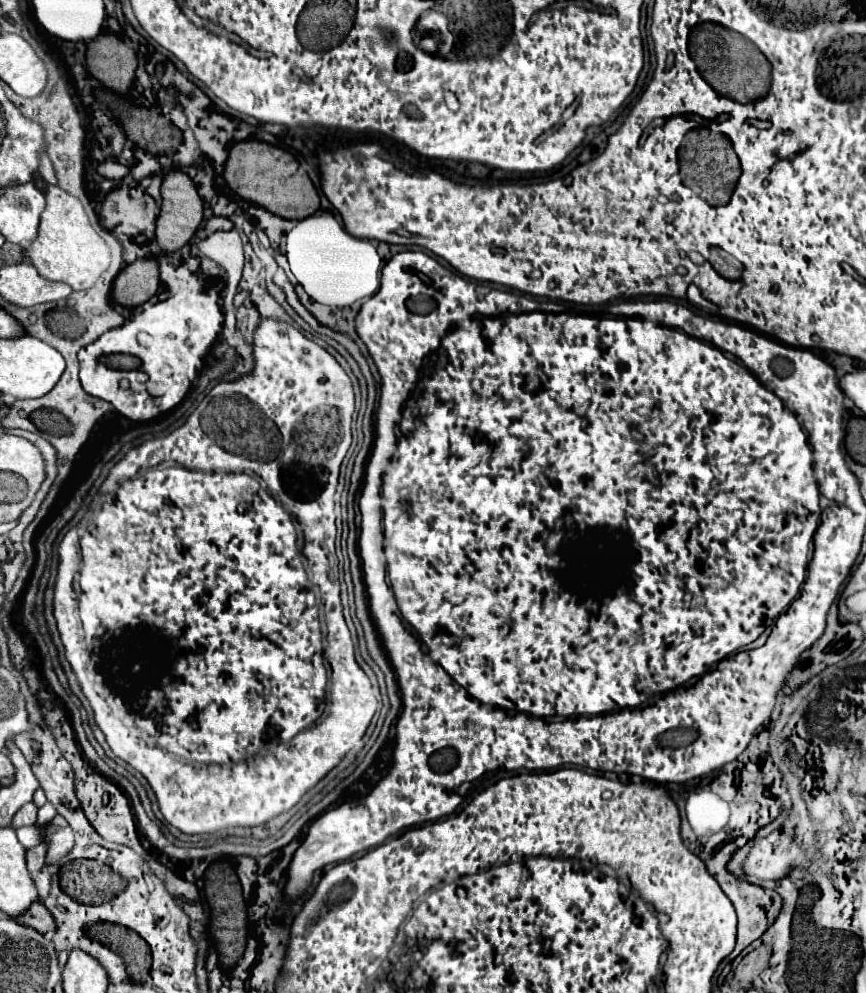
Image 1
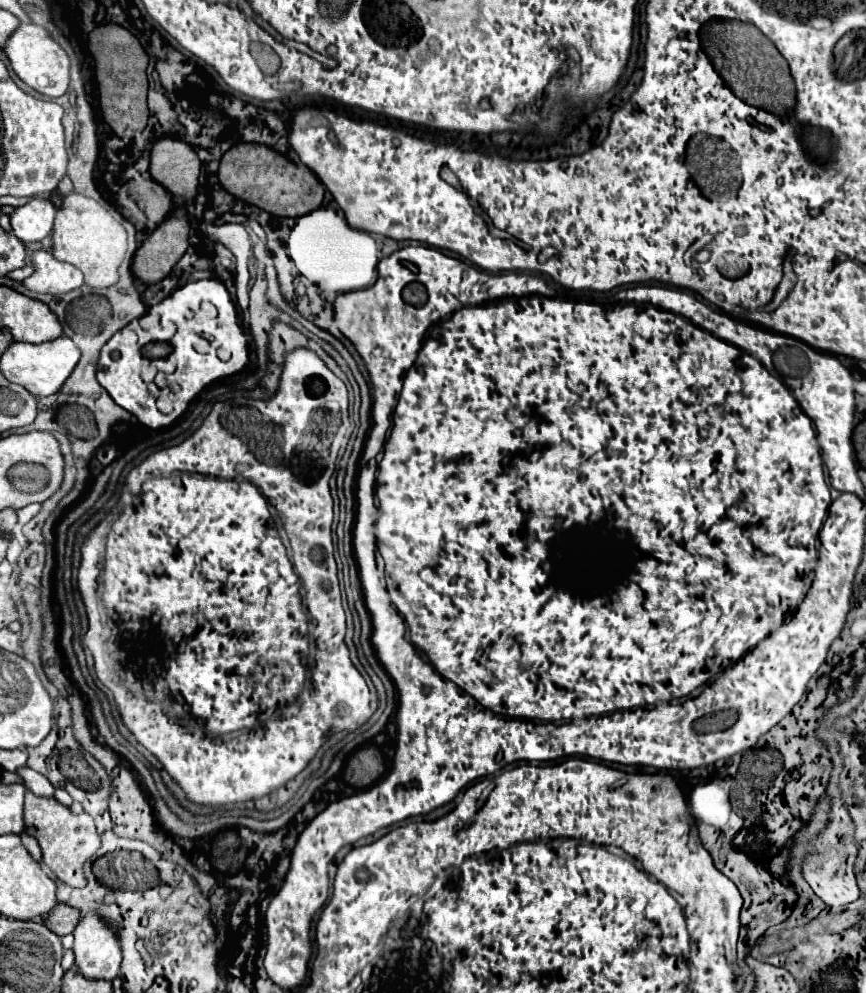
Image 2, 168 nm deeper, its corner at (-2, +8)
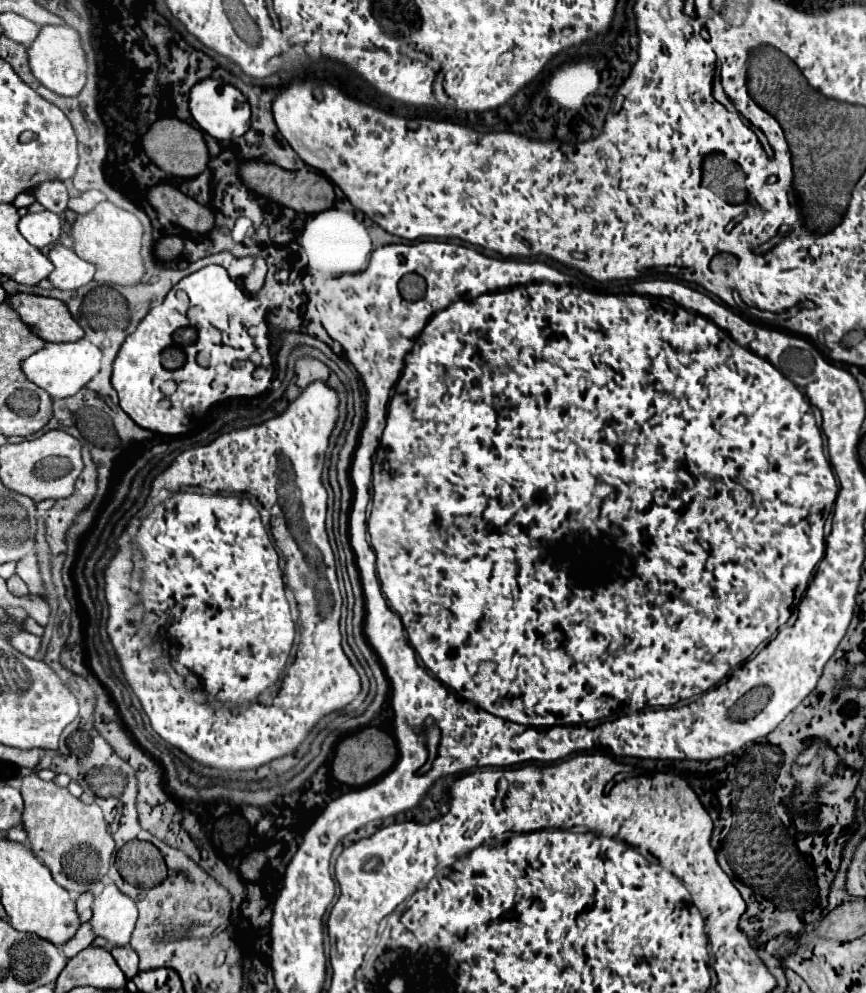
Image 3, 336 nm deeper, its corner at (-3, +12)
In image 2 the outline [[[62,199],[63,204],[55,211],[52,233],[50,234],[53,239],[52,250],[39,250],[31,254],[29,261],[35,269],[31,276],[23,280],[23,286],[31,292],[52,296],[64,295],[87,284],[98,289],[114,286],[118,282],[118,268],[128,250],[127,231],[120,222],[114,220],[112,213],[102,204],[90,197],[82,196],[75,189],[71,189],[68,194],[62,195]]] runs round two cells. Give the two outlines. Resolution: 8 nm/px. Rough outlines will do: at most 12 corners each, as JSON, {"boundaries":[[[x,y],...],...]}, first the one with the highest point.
{"boundaries":[[[75,189],[55,211],[51,255],[108,288],[128,250],[112,213]],[[50,251],[29,257],[23,280],[34,293],[64,295],[84,285],[72,264]]]}

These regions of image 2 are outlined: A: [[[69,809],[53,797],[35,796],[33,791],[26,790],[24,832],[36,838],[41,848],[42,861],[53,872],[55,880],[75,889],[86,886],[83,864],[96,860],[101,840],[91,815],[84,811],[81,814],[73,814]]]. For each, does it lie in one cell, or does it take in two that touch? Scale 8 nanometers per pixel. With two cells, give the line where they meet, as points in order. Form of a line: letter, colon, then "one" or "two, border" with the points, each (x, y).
A: one

